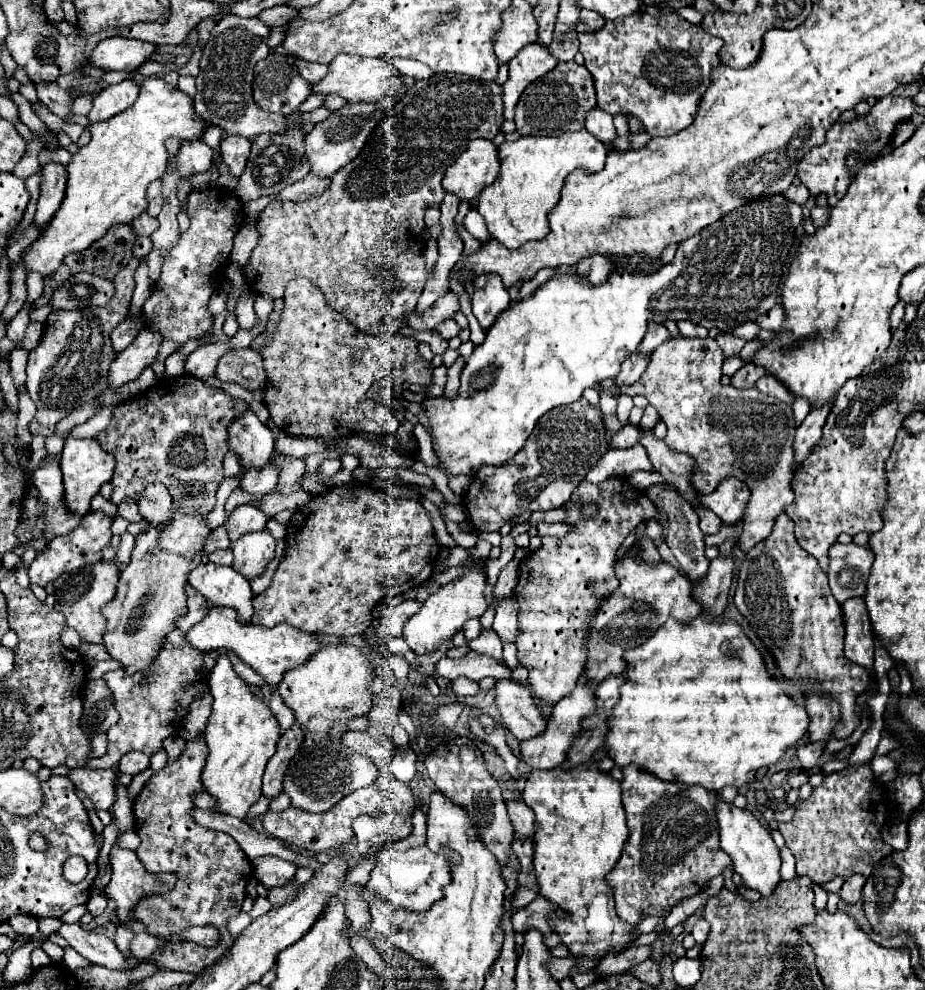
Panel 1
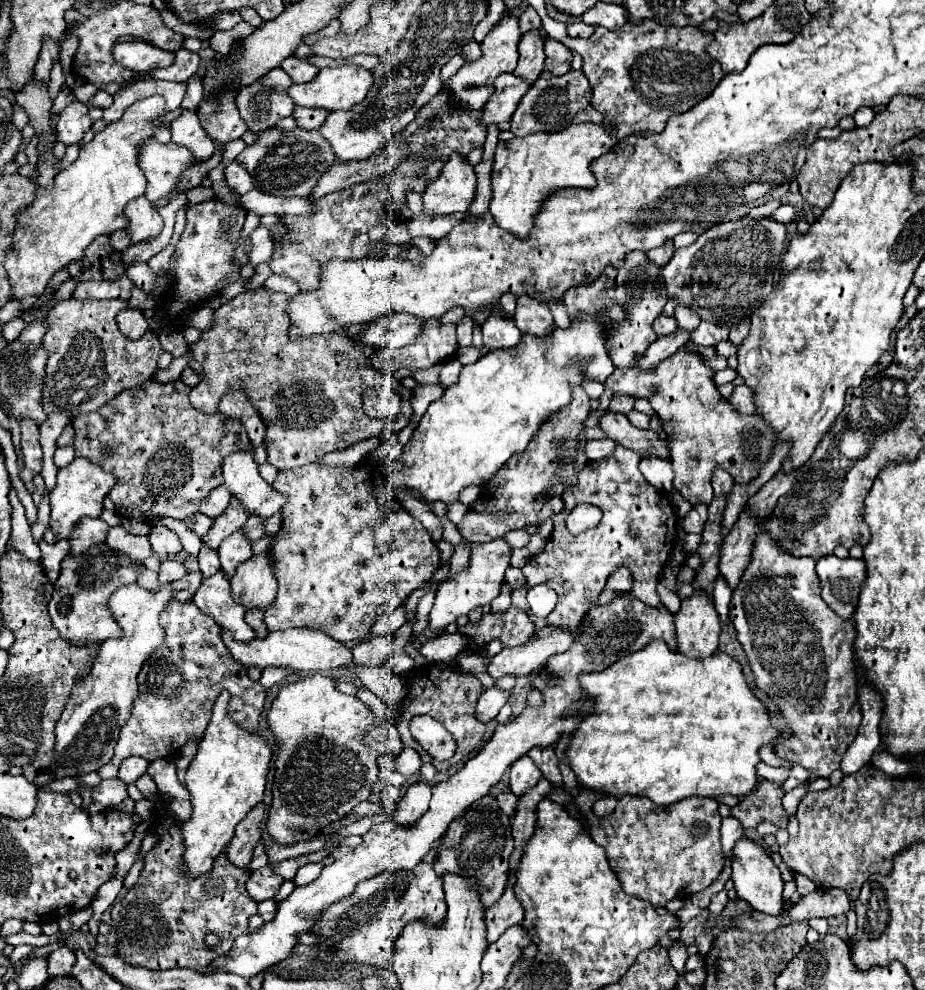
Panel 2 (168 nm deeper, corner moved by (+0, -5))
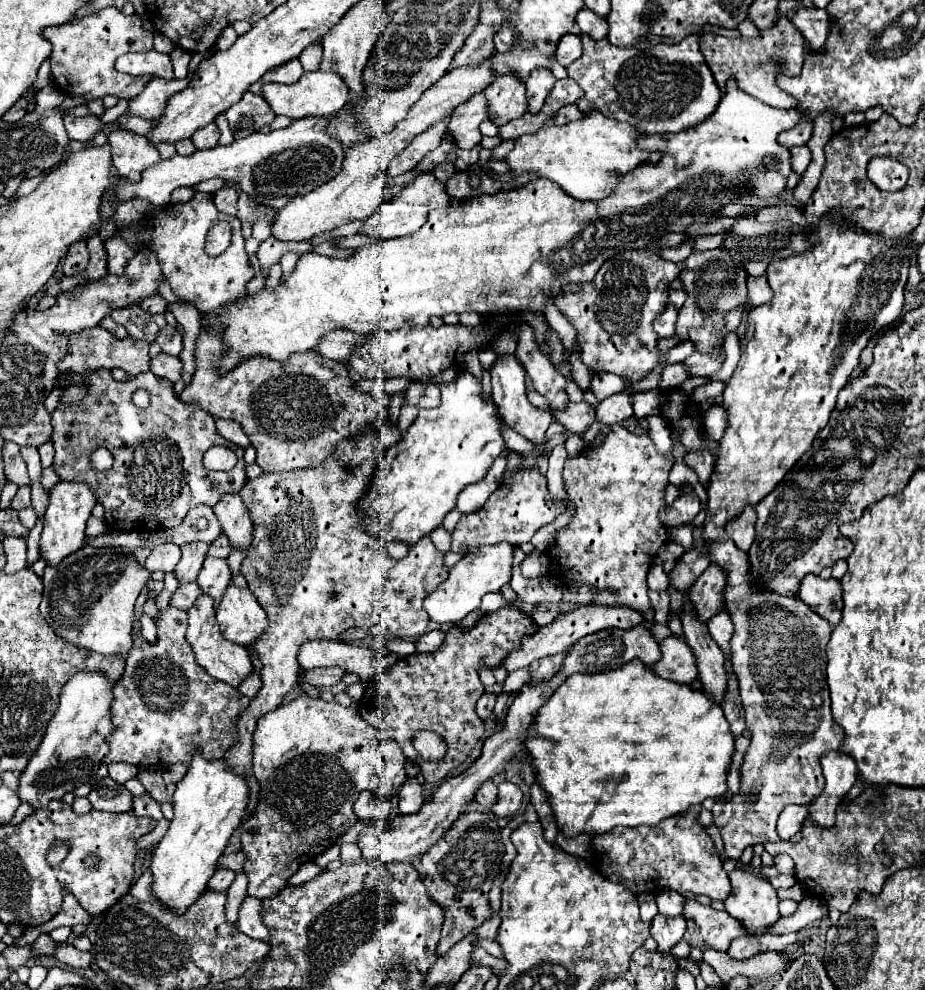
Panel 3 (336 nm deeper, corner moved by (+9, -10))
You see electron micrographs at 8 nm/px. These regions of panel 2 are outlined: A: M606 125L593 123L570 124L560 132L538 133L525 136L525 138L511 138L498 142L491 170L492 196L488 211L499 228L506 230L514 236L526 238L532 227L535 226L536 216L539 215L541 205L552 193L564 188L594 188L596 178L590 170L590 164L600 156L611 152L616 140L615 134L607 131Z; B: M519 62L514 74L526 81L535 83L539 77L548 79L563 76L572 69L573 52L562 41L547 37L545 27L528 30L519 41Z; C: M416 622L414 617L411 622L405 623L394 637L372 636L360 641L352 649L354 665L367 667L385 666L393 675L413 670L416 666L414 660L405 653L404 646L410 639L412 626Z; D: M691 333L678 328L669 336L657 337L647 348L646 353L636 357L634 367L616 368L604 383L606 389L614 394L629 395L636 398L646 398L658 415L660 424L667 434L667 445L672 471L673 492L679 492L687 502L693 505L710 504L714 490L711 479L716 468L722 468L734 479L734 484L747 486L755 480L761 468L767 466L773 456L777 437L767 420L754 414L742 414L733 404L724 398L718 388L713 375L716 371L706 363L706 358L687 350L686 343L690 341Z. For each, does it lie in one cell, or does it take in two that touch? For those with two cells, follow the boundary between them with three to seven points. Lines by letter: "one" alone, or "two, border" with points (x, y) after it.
A: one
B: two, border (548, 37), (543, 45), (544, 61), (540, 76)
C: two, border (394, 636), (392, 651), (381, 665)
D: two, border (685, 345), (682, 344), (654, 368), (641, 369), (634, 367)

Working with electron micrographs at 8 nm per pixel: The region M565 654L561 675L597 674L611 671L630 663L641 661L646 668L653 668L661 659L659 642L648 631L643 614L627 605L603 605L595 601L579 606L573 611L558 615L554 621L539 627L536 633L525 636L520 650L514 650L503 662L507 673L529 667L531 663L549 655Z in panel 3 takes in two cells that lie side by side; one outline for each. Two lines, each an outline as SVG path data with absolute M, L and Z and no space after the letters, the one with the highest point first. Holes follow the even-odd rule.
M593 601L593 603L579 606L573 611L558 615L558 618L548 625L539 627L536 633L523 637L520 650L514 650L510 655L506 656L503 665L508 671L507 673L512 673L512 671L517 671L517 669L529 667L531 663L543 657L546 658L549 655L554 656L560 653L565 654L579 639L590 636L592 633L611 628L633 629L640 624L645 624L645 620L638 609L631 609L627 605L603 605Z
M645 624L627 630L611 628L579 639L565 653L560 673L564 678L572 674L605 673L605 671L617 669L635 660L641 661L646 668L652 669L660 659L659 642L650 634Z

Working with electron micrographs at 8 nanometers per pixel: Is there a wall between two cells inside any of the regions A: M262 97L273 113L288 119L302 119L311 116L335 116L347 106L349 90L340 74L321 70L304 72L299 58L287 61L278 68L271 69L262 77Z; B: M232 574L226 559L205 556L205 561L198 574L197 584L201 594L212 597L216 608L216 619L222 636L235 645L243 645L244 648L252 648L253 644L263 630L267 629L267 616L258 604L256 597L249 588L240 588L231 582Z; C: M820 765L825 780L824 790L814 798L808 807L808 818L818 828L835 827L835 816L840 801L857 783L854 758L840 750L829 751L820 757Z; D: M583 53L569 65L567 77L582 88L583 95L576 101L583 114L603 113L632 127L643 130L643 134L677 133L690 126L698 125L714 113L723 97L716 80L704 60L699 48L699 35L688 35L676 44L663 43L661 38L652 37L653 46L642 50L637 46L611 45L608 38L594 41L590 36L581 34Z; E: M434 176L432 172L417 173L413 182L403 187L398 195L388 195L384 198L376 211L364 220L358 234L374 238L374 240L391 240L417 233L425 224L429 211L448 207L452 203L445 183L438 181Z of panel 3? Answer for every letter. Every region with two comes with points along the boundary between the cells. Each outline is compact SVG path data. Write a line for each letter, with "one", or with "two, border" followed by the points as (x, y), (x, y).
A: two, border (304, 72), (297, 81), (289, 84), (282, 82), (264, 83)
B: two, border (231, 584), (222, 594), (217, 608)
C: one
D: one
E: one

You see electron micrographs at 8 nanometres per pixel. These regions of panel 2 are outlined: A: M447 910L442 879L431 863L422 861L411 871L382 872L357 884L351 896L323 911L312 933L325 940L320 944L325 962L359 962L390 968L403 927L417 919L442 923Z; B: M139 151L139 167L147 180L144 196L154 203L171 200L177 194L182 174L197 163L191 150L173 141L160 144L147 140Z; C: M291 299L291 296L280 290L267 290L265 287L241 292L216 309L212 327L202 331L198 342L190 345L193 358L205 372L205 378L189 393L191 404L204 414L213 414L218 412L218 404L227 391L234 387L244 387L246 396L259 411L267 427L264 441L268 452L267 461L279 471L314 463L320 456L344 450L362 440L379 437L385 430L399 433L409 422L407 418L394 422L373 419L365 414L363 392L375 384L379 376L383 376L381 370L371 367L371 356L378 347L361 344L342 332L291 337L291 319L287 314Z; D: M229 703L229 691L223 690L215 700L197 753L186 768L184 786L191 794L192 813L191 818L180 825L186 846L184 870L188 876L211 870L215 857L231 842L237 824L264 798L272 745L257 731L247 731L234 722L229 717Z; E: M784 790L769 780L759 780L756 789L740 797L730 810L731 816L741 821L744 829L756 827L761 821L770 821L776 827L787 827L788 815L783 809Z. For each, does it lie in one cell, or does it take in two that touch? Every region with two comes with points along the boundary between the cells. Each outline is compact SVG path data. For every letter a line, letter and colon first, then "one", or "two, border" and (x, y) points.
A: one
B: one
C: one
D: one
E: one

